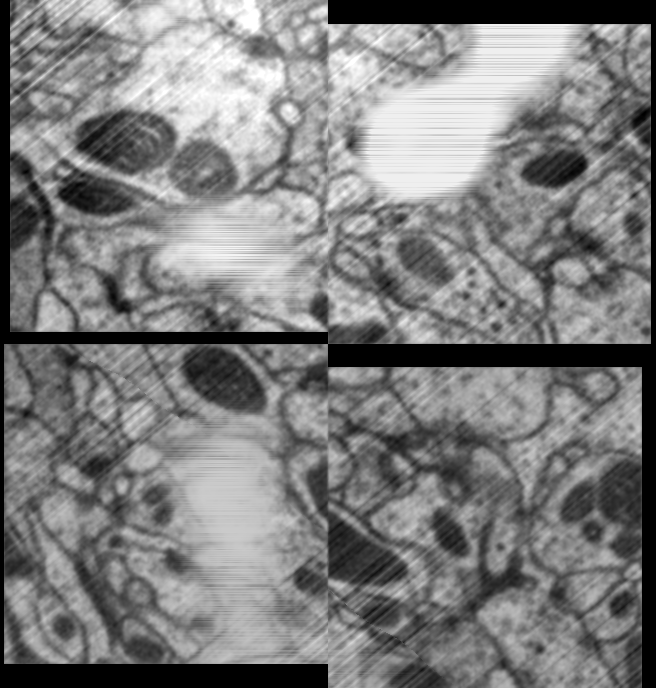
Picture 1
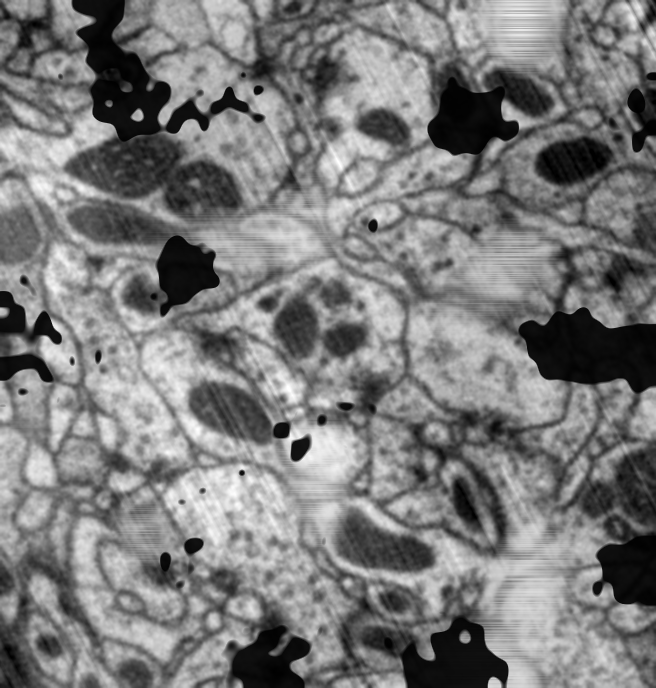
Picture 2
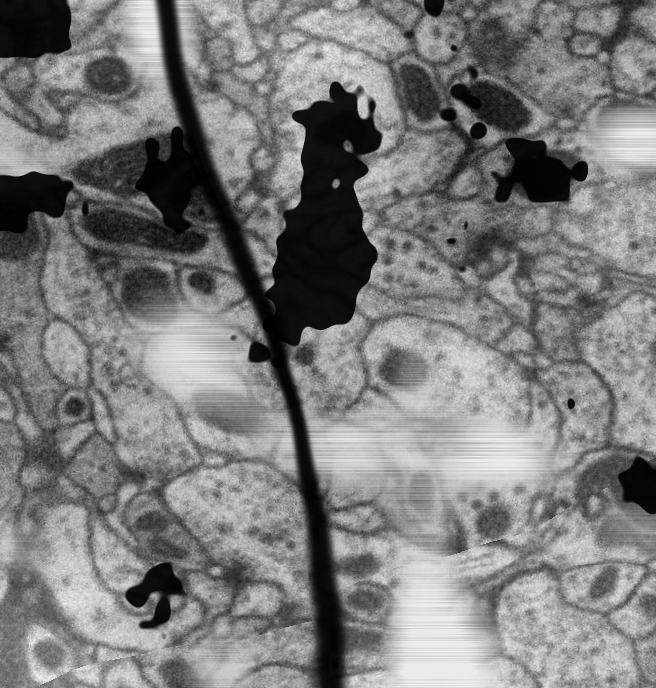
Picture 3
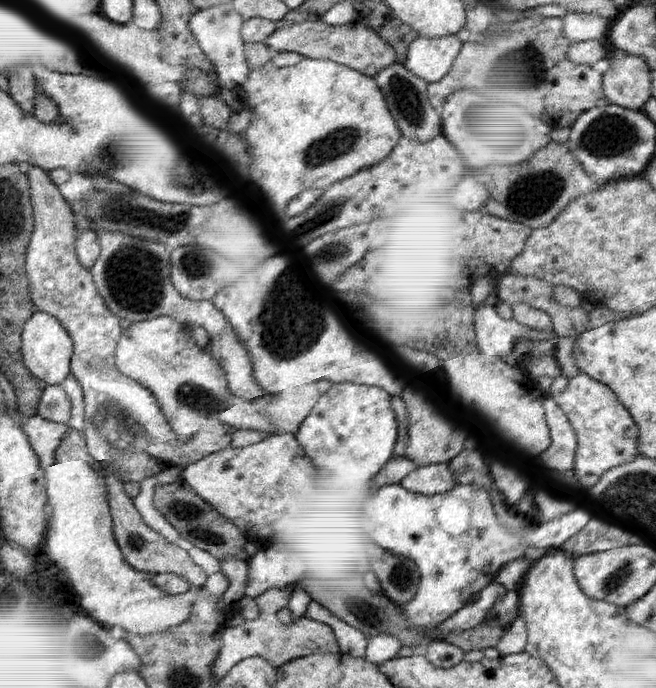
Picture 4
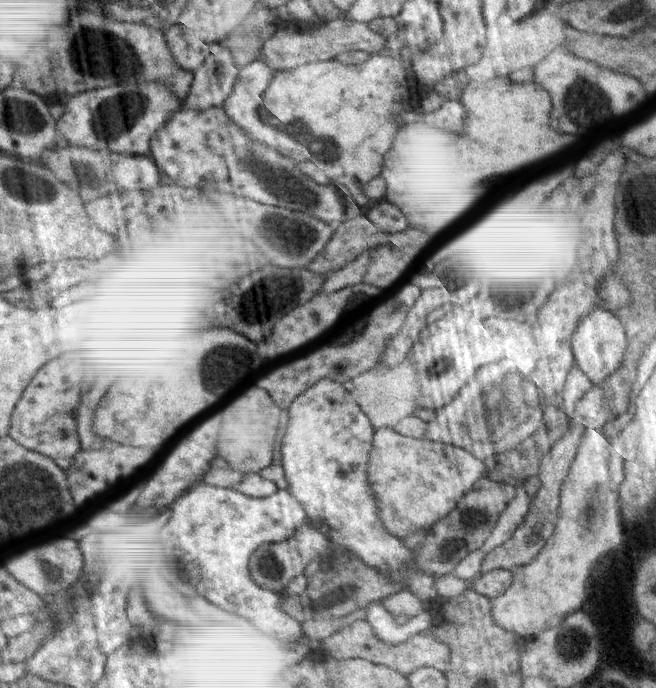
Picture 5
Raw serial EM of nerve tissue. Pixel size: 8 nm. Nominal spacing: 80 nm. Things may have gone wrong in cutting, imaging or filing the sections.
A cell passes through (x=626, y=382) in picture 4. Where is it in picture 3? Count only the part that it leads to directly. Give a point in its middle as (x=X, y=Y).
(x=654, y=414)

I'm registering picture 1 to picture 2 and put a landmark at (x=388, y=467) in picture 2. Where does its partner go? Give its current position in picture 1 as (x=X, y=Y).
(x=360, y=479)

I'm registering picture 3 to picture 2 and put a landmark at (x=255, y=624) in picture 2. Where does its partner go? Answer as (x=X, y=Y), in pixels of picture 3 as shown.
(x=272, y=622)

